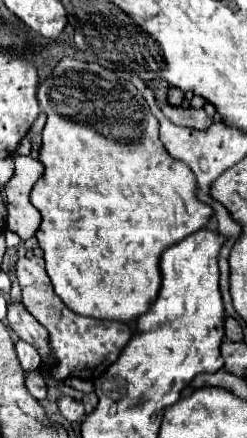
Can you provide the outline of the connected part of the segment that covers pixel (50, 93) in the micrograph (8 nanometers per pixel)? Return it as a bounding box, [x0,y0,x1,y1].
[30,59,214,323]

